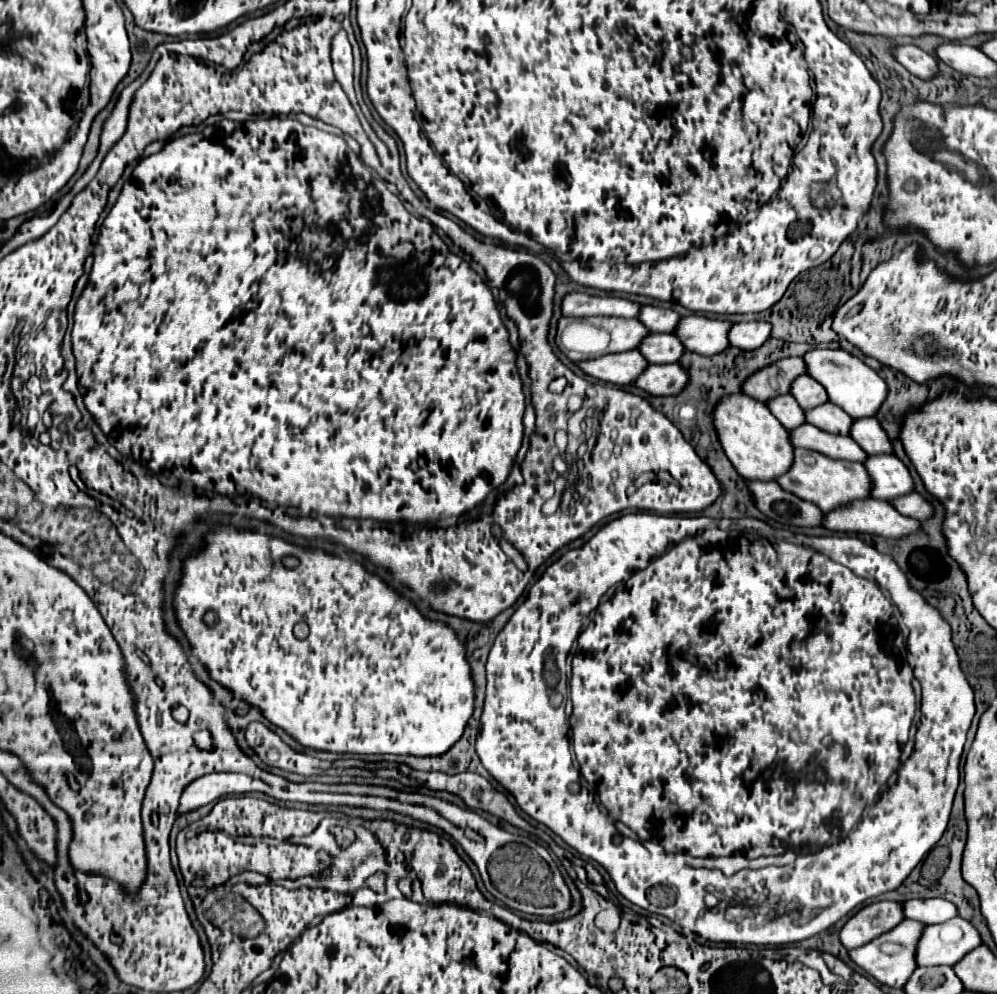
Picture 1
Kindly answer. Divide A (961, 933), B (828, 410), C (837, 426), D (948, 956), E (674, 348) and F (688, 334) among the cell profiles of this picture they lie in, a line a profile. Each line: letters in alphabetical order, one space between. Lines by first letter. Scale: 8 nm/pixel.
A D
B C
E
F

